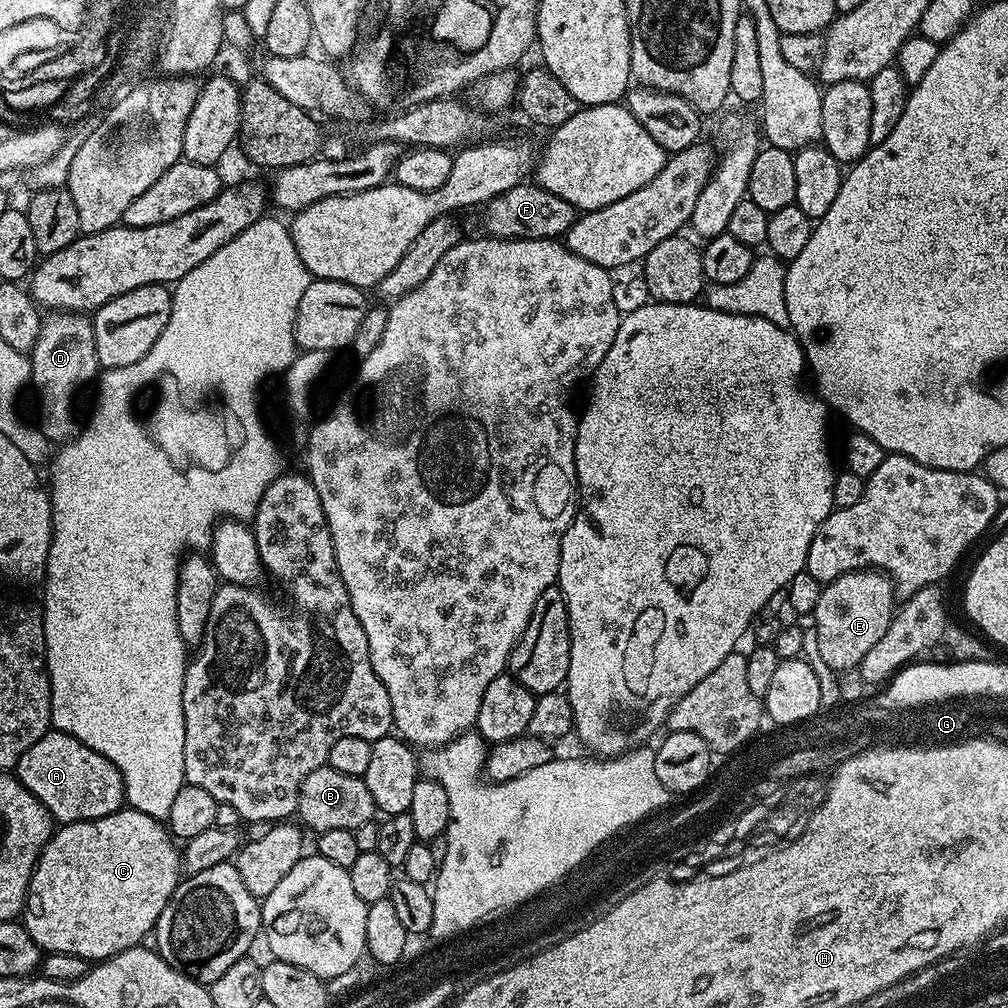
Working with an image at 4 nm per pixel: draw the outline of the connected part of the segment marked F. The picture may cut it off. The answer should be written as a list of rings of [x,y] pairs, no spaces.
[[[532,182],[519,184],[517,187],[504,191],[502,195],[489,200],[483,207],[482,212],[484,212],[482,216],[482,222],[485,226],[484,230],[489,235],[500,239],[523,240],[553,240],[567,237],[570,226],[576,221],[578,215],[577,208],[566,199],[550,194],[549,191]]]

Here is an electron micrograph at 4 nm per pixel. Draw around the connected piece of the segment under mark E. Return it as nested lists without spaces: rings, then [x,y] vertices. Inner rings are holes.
[[[879,570],[847,572],[823,585],[818,606],[811,614],[823,661],[837,674],[859,669],[862,658],[886,634],[897,608],[896,586]]]

